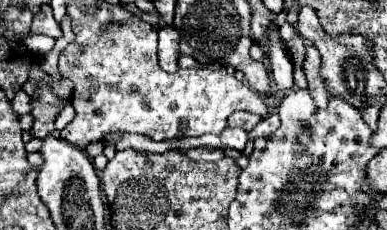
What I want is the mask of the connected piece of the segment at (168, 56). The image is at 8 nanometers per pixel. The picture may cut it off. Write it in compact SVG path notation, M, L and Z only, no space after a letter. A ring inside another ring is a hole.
M164 27L158 33L158 59L164 71L178 69L178 33L174 27Z

